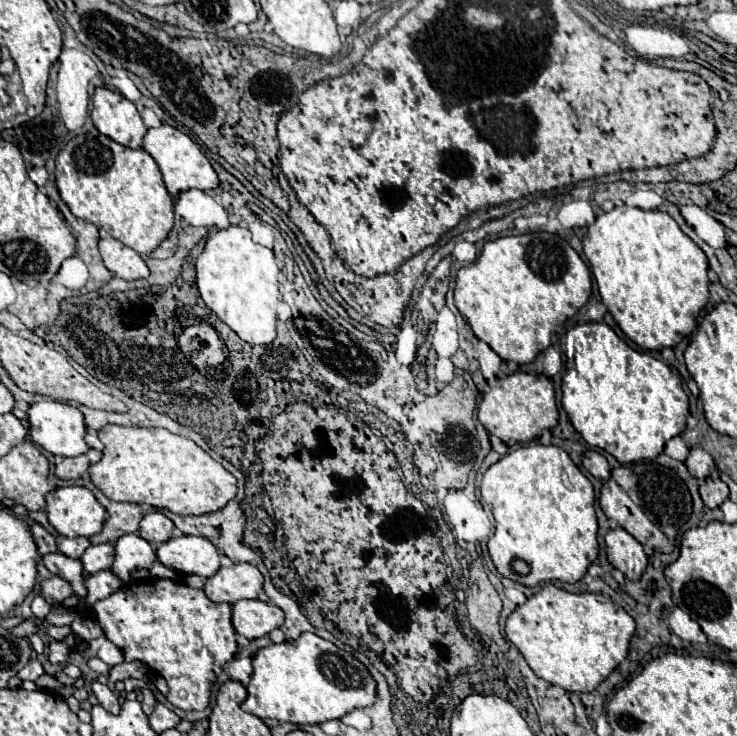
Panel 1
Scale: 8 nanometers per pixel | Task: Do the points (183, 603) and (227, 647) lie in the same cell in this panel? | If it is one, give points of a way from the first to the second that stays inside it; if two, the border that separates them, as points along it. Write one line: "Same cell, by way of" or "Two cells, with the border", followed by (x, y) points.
Same cell, by way of (188, 616), (209, 633), (220, 648)

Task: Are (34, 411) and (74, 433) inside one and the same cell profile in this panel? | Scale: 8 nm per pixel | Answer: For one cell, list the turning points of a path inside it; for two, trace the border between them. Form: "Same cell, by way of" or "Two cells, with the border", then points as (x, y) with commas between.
Same cell, by way of (66, 422), (72, 435)

